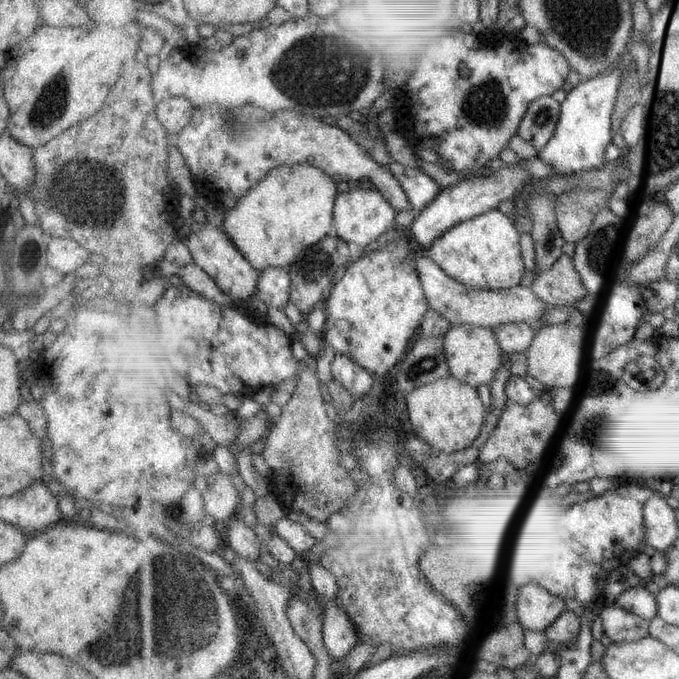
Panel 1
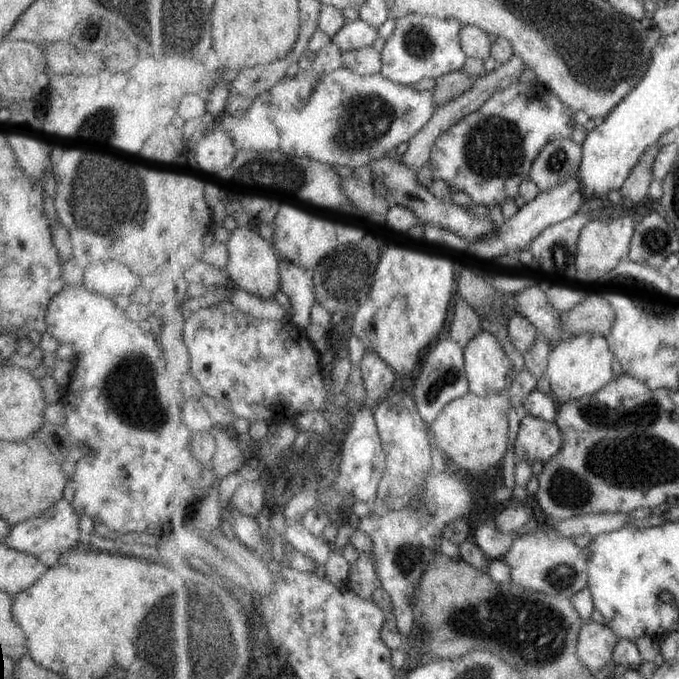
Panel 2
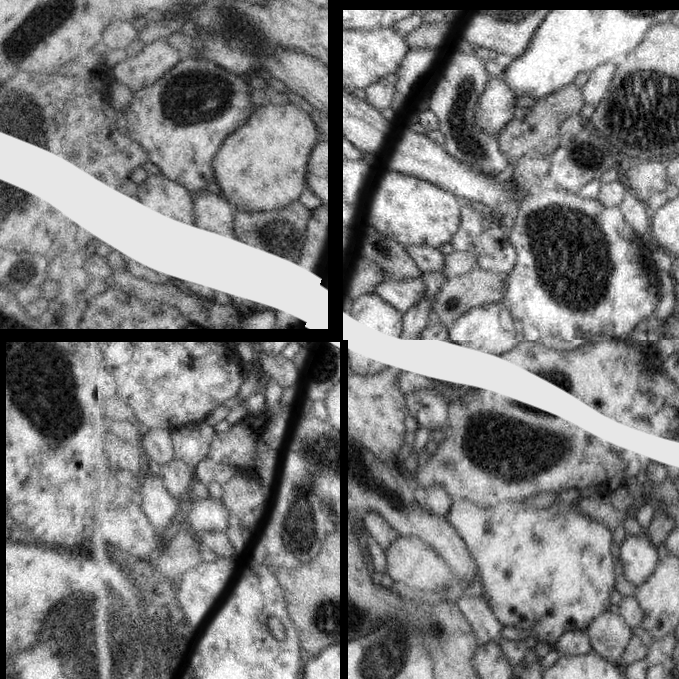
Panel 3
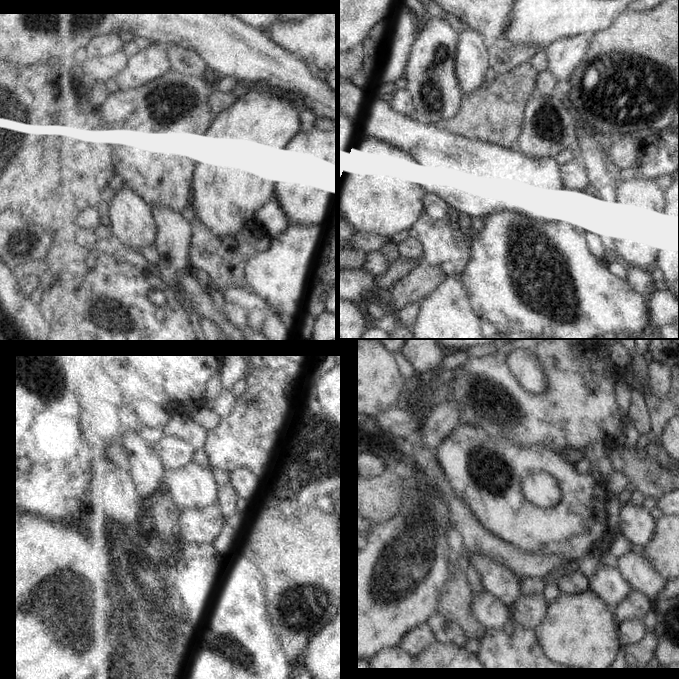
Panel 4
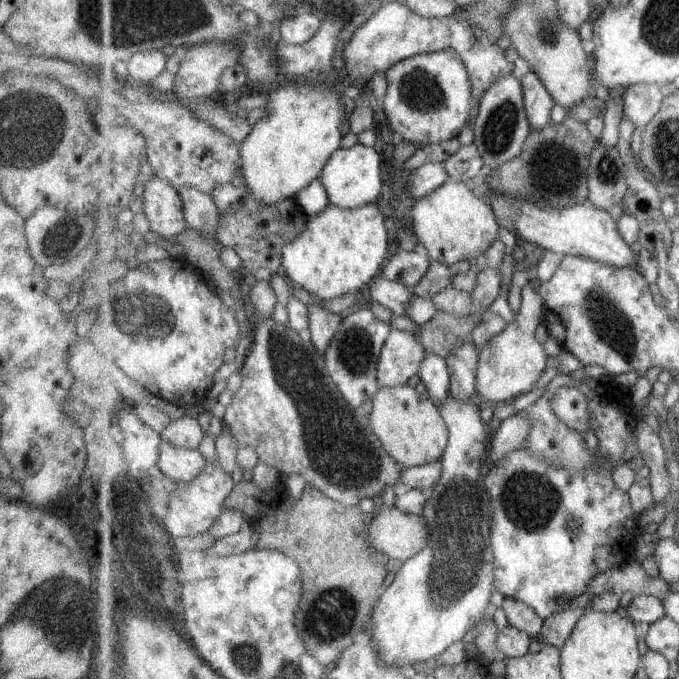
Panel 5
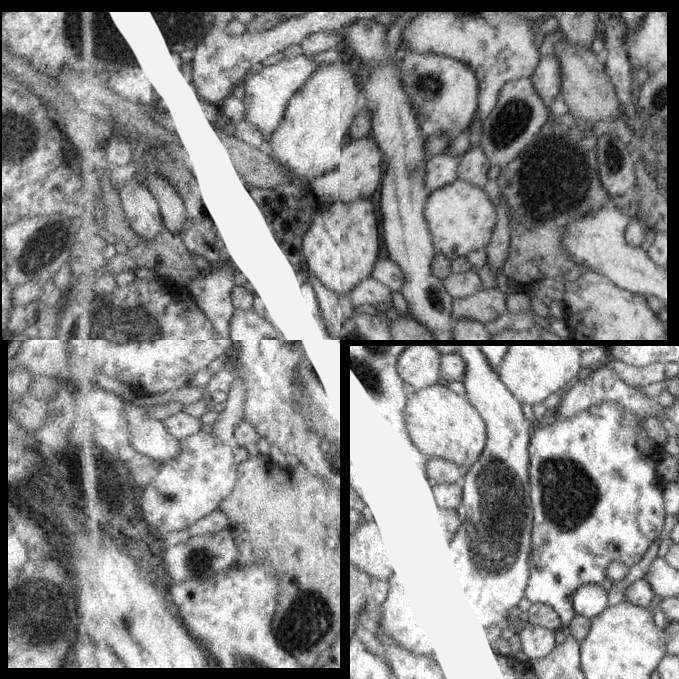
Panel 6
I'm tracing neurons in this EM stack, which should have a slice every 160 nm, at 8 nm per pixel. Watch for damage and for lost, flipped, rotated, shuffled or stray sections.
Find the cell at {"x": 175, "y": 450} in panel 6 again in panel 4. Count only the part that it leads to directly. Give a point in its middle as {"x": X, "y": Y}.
{"x": 191, "y": 487}

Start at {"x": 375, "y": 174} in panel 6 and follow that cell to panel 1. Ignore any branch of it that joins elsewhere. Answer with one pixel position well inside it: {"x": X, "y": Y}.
{"x": 361, "y": 216}

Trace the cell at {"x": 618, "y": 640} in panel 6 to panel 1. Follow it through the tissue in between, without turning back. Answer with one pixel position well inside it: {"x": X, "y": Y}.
{"x": 650, "y": 668}

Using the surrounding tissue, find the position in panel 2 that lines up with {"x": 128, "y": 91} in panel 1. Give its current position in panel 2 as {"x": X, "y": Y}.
{"x": 157, "y": 146}

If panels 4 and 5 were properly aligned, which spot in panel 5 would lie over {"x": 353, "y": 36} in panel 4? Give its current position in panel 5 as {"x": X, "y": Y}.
{"x": 376, "y": 72}

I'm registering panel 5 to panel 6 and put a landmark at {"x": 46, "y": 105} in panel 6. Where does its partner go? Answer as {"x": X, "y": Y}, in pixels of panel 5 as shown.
{"x": 65, "y": 84}

